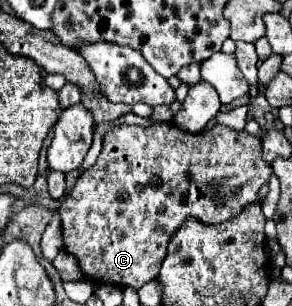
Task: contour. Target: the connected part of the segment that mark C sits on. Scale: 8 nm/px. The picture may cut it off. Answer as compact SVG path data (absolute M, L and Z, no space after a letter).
M169 122L151 128L113 126L105 134L97 162L79 176L71 194L61 200L59 218L65 250L77 258L81 270L93 282L139 288L157 276L169 236L177 230L179 222L187 216L205 224L219 224L233 218L241 208L257 200L259 188L267 184L271 174L271 166L261 156L261 138L249 136L245 130L237 132L215 124L205 132L189 134Z

